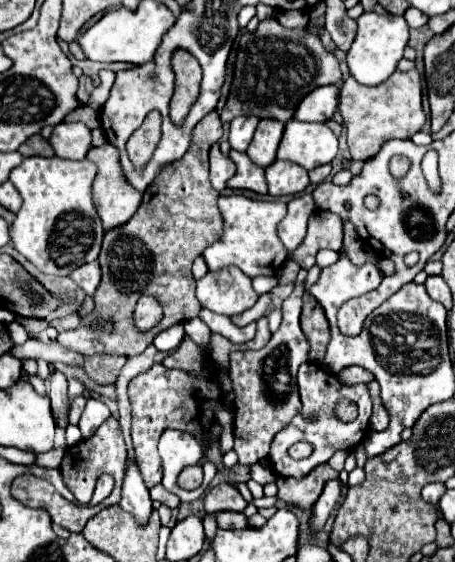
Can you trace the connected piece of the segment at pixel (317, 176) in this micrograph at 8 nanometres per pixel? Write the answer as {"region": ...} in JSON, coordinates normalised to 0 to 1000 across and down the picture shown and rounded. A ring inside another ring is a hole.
{"region":[[[712,292],[712,295],[699,295],[699,299],[681,302],[681,324],[686,324],[686,327],[703,327],[703,324],[712,324],[712,320],[721,317],[725,302],[730,302],[725,292]]]}

